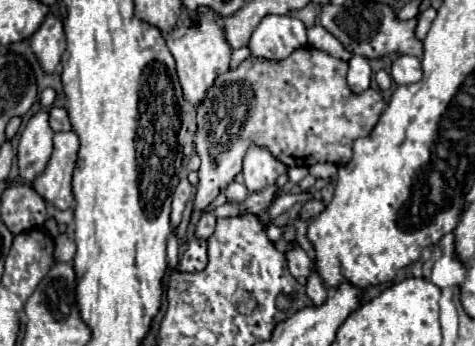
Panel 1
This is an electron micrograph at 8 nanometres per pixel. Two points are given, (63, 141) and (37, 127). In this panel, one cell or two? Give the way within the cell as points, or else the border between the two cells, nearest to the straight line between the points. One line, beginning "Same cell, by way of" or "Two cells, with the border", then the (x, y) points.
Two cells, with the border (31, 183), (48, 165), (48, 160), (50, 160), (53, 152), (53, 137), (55, 133)

